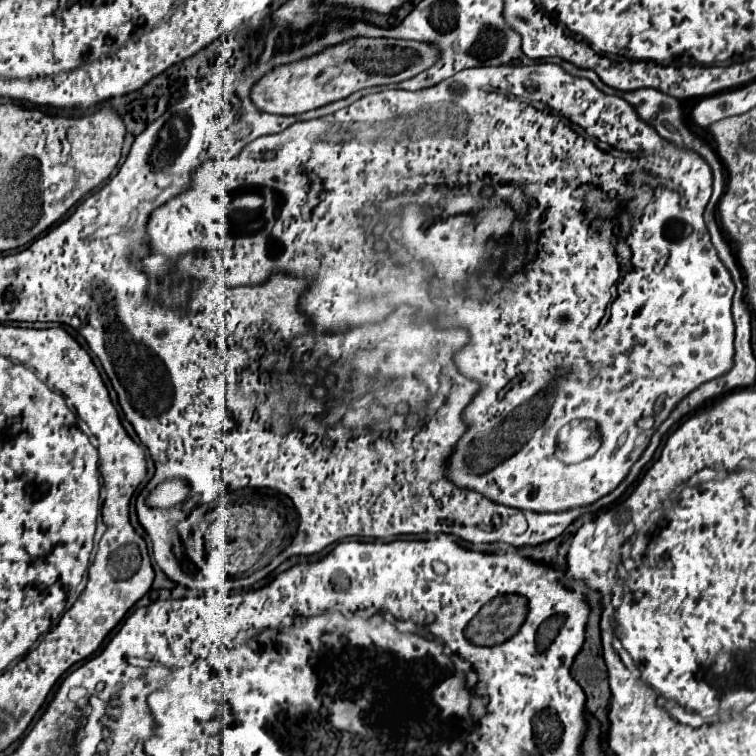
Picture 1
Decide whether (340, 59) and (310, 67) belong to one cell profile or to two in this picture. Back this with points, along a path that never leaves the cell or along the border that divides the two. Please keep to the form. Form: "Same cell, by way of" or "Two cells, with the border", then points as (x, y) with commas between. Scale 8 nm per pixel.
Same cell, by way of (325, 62)

